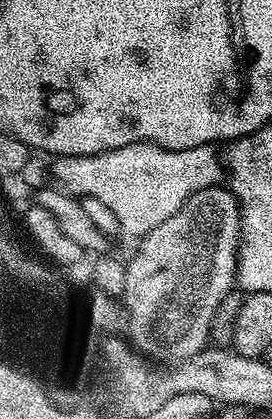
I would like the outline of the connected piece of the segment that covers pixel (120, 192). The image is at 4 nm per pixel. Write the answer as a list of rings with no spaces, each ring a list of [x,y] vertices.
[[[130,142],[100,154],[56,157],[51,170],[64,191],[101,200],[117,216],[124,231],[142,236],[157,224],[165,224],[189,196],[224,181],[225,166],[215,150],[214,145],[166,150],[151,142]]]

